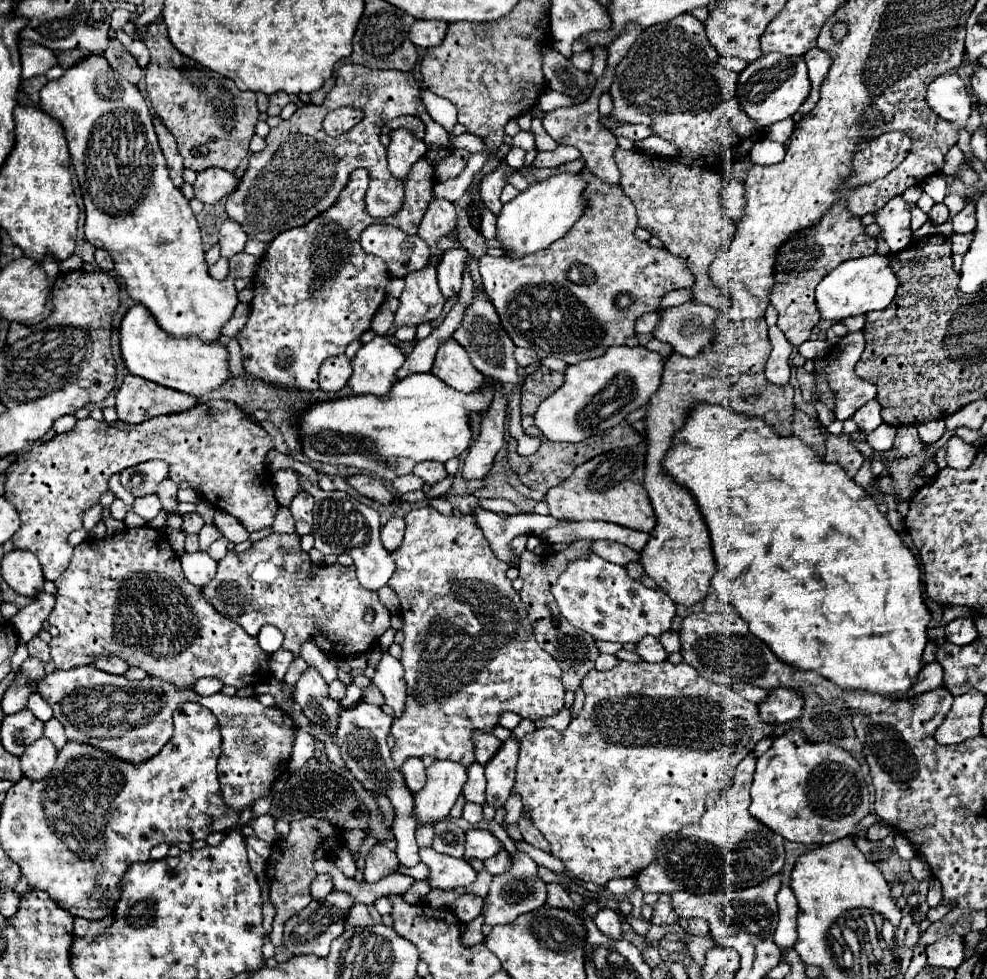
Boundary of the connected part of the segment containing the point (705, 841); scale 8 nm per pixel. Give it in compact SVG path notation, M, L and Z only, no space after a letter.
M748 755L738 765L730 789L720 795L714 809L706 809L698 823L662 839L654 863L636 877L636 885L644 893L740 891L780 873L784 865L784 839L768 827L762 827L762 823L748 813L754 763L754 755Z

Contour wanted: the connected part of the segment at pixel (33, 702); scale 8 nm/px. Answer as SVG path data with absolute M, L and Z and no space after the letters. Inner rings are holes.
M32 693L32 695L30 695L30 699L28 699L28 709L30 709L42 723L46 723L46 721L52 719L52 707L42 699L40 693Z

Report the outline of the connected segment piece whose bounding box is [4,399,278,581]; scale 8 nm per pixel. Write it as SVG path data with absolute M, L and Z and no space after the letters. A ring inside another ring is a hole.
M210 399L180 415L162 415L144 421L140 425L130 425L122 421L106 423L106 421L94 421L90 417L80 419L72 431L54 435L50 441L18 457L6 469L4 497L16 507L22 519L22 525L12 539L14 547L34 551L34 555L42 565L44 577L48 581L56 581L62 575L62 571L66 571L72 559L72 545L68 545L68 535L82 527L84 511L100 501L102 491L108 489L110 475L150 459L166 461L174 483L188 481L204 501L212 503L214 509L226 511L232 517L236 517L248 533L260 531L264 527L272 527L274 515L278 511L278 503L272 487L272 473L264 467L266 453L272 447L274 447L272 437L258 423L254 423L238 405L224 399Z

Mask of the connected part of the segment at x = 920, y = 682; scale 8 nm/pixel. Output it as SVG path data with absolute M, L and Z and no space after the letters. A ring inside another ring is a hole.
M934 661L934 663L928 663L928 665L922 667L922 671L920 671L916 683L914 683L914 687L906 695L902 695L902 697L922 695L922 693L932 691L932 689L936 689L940 685L942 685L942 667L940 667L940 663Z

